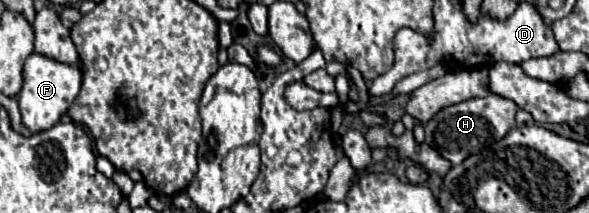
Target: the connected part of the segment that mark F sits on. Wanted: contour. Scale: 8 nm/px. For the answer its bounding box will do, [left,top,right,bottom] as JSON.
[17,52,83,132]

